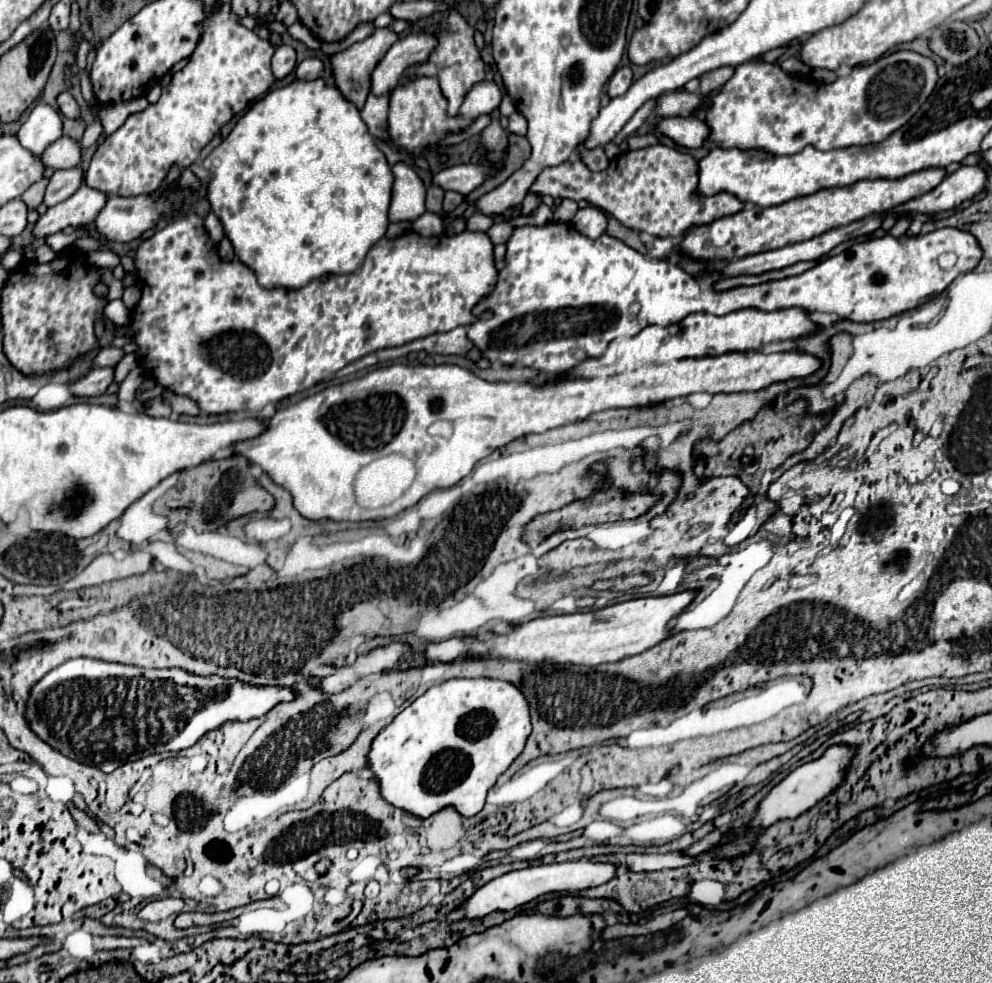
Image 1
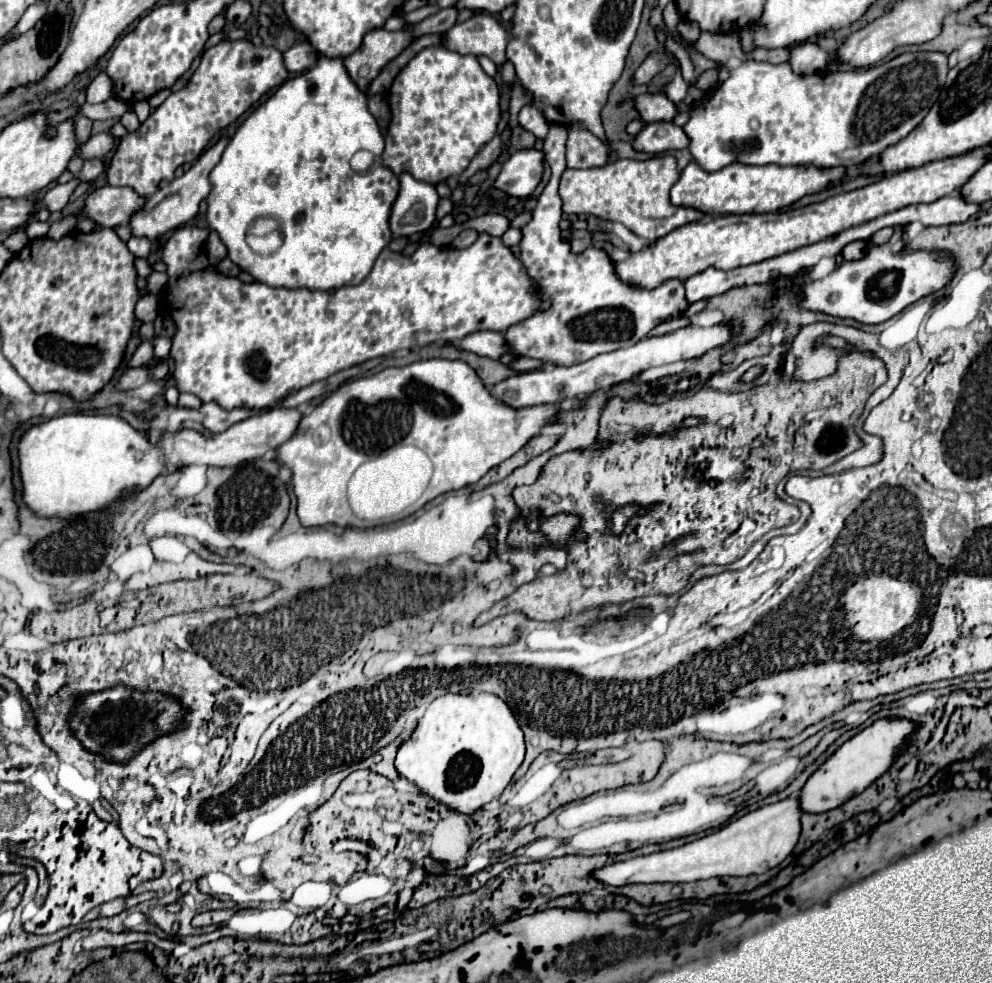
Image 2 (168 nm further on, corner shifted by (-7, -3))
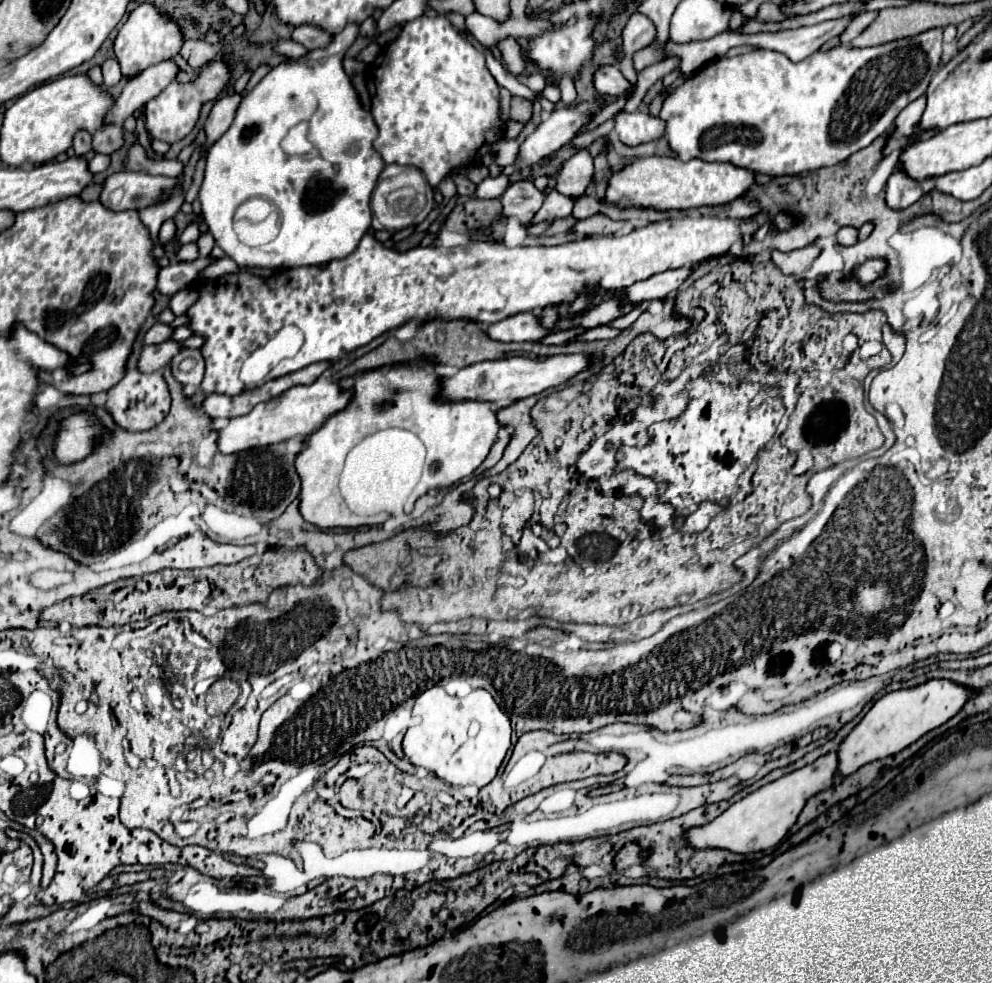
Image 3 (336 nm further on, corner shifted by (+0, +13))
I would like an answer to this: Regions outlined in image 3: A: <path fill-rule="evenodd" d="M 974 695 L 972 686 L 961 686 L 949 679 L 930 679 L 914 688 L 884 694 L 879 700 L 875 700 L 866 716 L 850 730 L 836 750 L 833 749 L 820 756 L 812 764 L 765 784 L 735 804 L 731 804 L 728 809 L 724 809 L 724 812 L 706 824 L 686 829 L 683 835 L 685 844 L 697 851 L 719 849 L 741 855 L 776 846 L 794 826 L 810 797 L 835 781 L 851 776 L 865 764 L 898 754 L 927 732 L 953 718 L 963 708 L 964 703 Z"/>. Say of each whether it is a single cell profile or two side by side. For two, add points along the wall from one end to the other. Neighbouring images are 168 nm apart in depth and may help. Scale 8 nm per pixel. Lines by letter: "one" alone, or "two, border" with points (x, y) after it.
A: two, border (835, 750), (836, 777), (838, 779)

